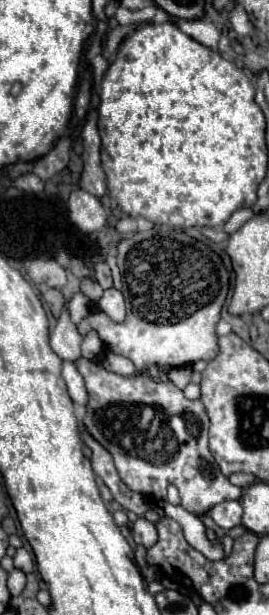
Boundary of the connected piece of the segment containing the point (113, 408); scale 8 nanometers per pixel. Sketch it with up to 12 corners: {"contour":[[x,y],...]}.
{"contour":[[80,358],[84,426],[130,490],[240,500],[208,416],[172,382]]}

